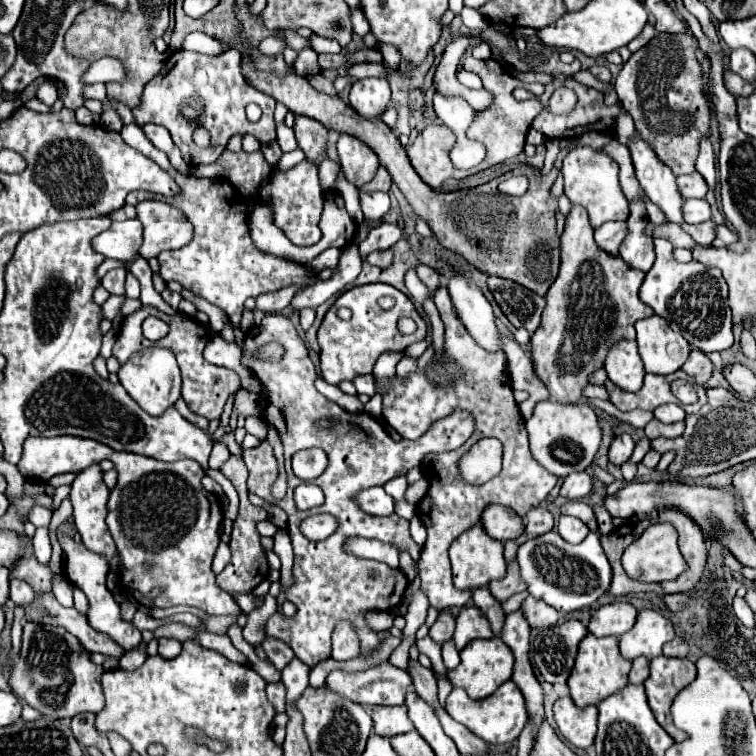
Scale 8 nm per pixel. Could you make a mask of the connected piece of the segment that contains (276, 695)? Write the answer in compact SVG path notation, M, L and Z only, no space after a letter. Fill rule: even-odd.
M281 681L267 685L267 697L269 697L269 701L273 701L273 707L277 713L281 713L281 709L285 709L285 693L287 693L287 689Z

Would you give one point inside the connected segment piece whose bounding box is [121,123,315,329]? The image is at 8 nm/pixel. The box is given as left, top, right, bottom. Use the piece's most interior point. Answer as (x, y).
(221, 264)

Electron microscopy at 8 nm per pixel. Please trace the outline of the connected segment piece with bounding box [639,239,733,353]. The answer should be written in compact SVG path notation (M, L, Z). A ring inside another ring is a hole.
M655 239L655 265L645 275L639 297L657 315L665 317L691 347L705 353L723 351L733 345L733 317L727 301L727 285L719 269L705 267L699 261L681 263L673 257L673 245L667 239Z

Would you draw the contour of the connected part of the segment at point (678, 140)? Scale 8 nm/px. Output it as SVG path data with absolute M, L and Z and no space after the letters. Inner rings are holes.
M691 31L685 33L657 33L649 45L639 49L637 53L631 55L631 59L623 65L619 77L615 79L615 91L625 107L627 113L631 113L635 121L635 129L639 135L649 141L657 157L675 173L675 175L685 175L695 171L695 161L699 155L699 143L701 139L709 137L709 123L711 123L711 105L707 99L705 91L705 79L701 65L695 57L699 45L697 39L691 35Z

